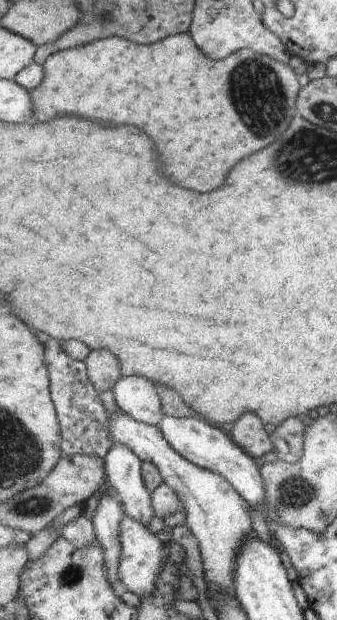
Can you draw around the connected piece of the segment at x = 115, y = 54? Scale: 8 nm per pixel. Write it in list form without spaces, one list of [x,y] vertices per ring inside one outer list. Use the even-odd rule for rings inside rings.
[[[187,32],[170,35],[151,44],[138,44],[115,36],[73,49],[56,50],[42,65],[45,68],[44,82],[30,93],[35,117],[43,123],[61,115],[77,115],[105,125],[137,125],[137,129],[153,137],[160,154],[161,170],[169,180],[179,187],[209,193],[211,189],[221,187],[227,171],[237,161],[261,147],[267,147],[283,135],[289,121],[296,116],[296,95],[300,87],[297,76],[287,65],[249,49],[235,50],[233,55],[221,61],[211,61],[199,51]],[[91,91],[95,95],[93,101],[89,99]],[[83,97],[89,107],[79,103]],[[107,99],[111,109],[101,107],[107,105]]]

